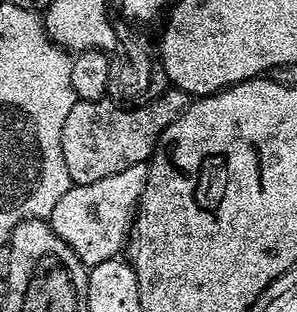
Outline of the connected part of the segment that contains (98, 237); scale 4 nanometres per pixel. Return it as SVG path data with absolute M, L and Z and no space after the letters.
M139 163L130 165L130 169L122 169L122 173L114 173L114 177L102 177L102 181L94 181L90 185L73 185L66 193L62 193L58 205L54 205L52 210L50 222L54 233L58 233L58 237L62 237L62 241L66 241L66 245L70 245L70 249L74 249L77 257L89 268L107 259L117 258L121 254L120 246L129 242L142 189L146 189L147 176L147 163Z

